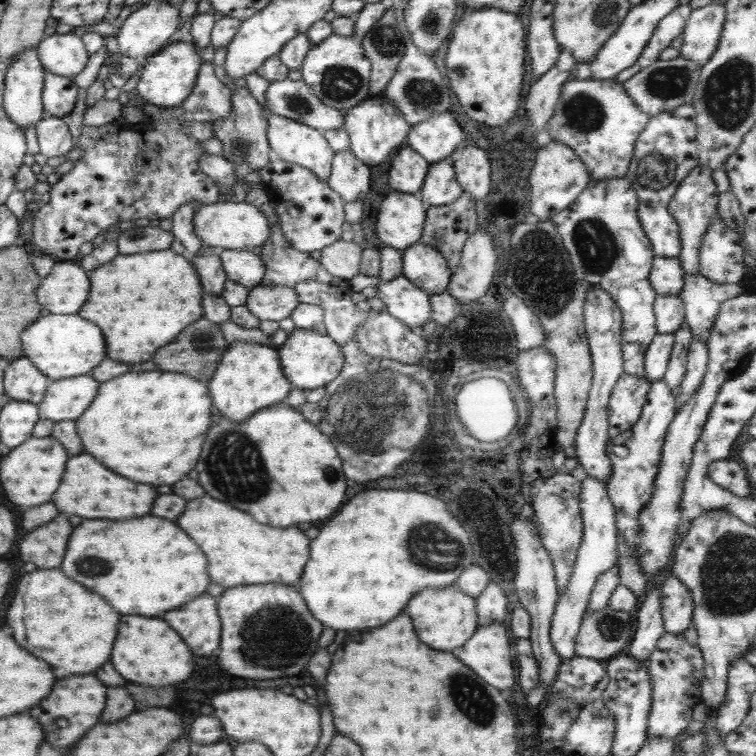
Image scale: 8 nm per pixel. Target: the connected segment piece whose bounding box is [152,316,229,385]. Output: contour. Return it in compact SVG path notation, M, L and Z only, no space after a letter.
M202 316L194 324L184 328L176 336L174 342L170 342L170 344L157 350L152 355L152 362L162 371L182 373L208 385L220 360L222 360L224 352L228 350L228 344L229 342L224 338L220 325Z

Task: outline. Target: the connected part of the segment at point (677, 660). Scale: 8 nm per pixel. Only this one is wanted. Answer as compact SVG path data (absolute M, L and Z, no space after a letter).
M691 626L679 634L665 633L648 658L648 673L652 684L652 708L648 720L648 738L676 739L692 718L692 710L703 702L701 685L705 676L705 661L697 642L697 631Z

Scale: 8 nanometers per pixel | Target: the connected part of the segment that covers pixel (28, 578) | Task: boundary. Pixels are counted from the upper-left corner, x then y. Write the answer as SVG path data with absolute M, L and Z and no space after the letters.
M52 568L30 572L18 580L18 594L10 602L6 624L12 626L12 634L20 646L40 658L48 654L44 660L54 668L68 674L90 674L110 660L120 614L102 596L76 584L60 568Z

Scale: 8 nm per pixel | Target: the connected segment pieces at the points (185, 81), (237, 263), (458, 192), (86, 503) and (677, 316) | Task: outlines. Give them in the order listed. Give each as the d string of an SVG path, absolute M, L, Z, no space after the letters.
M185 38L169 43L143 61L144 67L140 72L140 79L136 86L140 98L143 98L146 103L154 104L159 108L172 109L180 107L192 92L203 58L194 49L194 43L186 41Z
M226 248L219 253L219 256L228 280L234 280L234 282L251 289L260 285L264 279L266 265L256 250Z
M453 158L430 165L418 194L424 206L446 206L458 201L465 191L455 176Z
M90 454L71 456L66 464L64 478L60 482L60 488L54 494L54 502L58 510L76 514L82 518L134 518L150 514L152 504L158 496L158 490L150 484L136 484L124 476L114 474L106 466L102 466L98 460L94 460Z
M679 293L674 295L656 295L654 302L656 330L660 334L674 333L685 322L684 301Z

